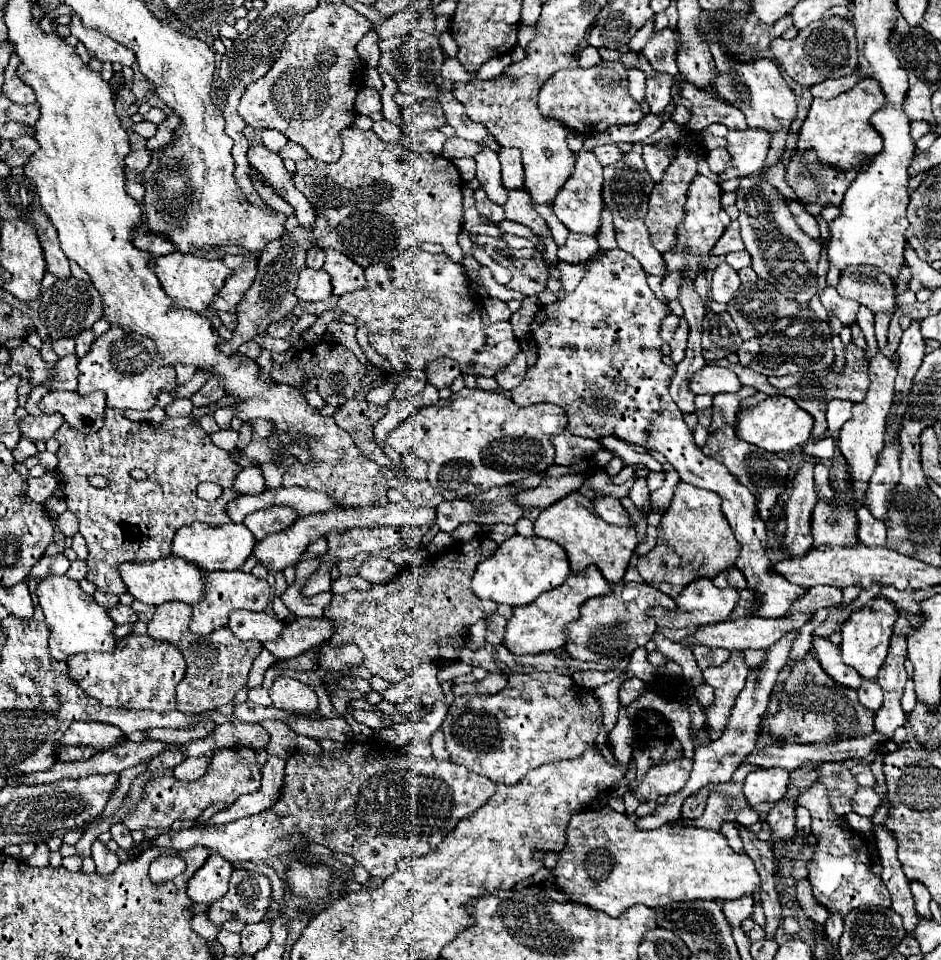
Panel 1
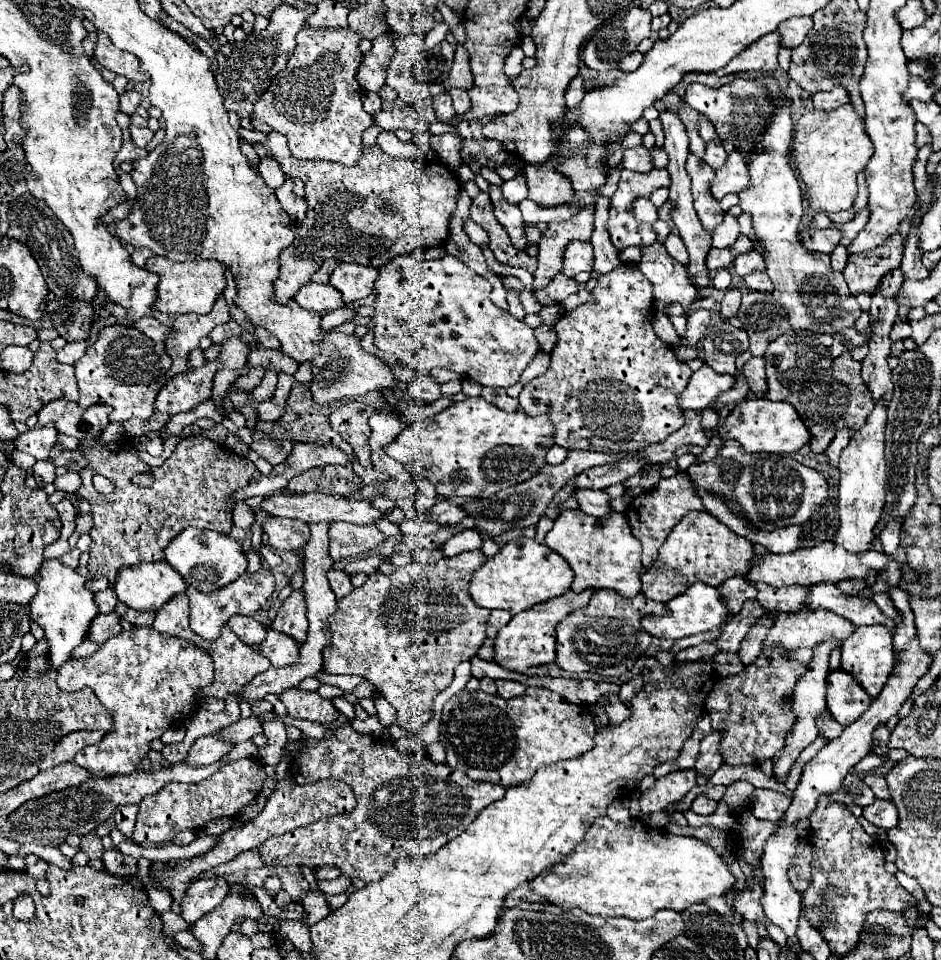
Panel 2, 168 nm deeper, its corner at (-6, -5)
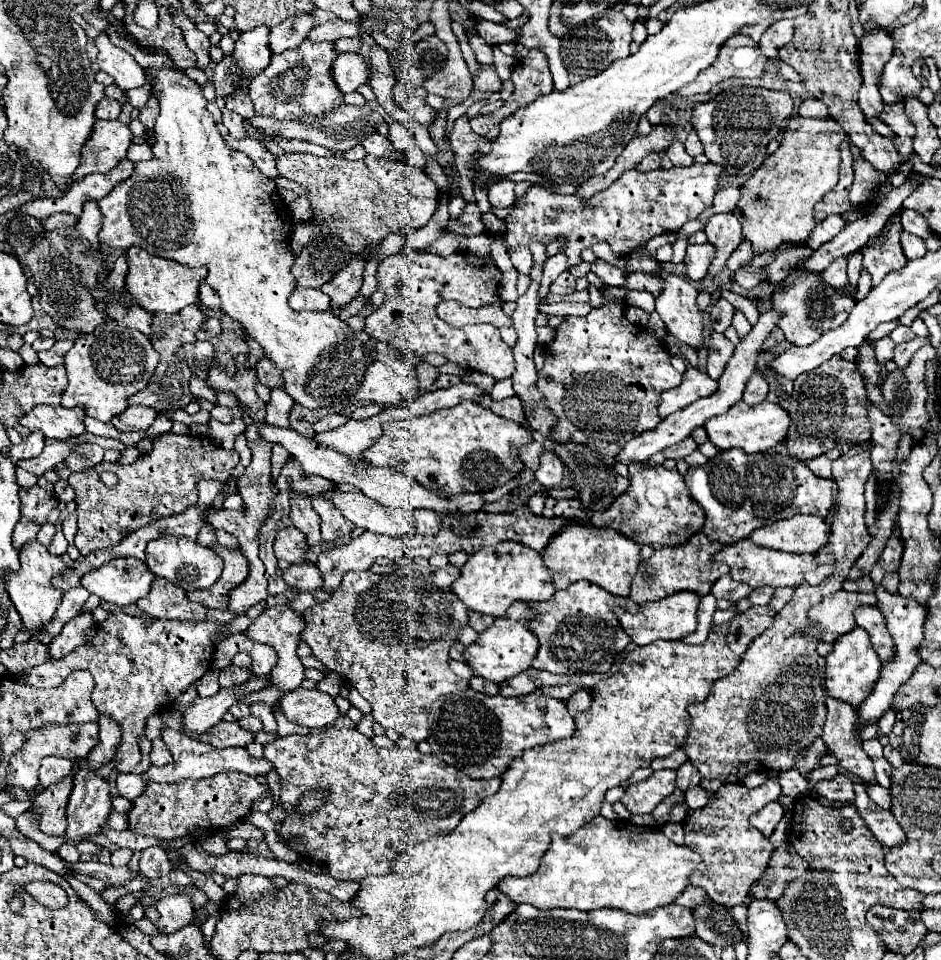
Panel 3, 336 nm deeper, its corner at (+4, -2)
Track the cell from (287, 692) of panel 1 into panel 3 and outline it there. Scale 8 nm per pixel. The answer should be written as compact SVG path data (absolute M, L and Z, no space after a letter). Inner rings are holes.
M295 688L295 690L287 692L279 702L279 710L291 722L307 726L307 728L329 726L339 716L339 710L337 710L333 698L325 692L319 692L317 688L313 688L313 690Z

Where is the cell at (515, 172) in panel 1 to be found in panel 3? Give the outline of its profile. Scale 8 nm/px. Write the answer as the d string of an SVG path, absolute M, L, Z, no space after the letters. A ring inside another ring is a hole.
M503 180L497 182L493 186L489 186L489 202L493 208L507 208L509 204L515 202L515 194L513 194L515 182L513 180Z

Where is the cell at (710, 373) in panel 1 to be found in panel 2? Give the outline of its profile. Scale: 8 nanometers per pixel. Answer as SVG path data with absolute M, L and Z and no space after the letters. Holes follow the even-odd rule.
M703 365L699 371L691 375L689 385L679 395L679 407L683 411L703 411L733 385L735 379L731 375L719 375L711 367Z

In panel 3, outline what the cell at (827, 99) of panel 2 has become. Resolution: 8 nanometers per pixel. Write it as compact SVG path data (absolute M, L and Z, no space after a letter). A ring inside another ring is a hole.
M809 98L809 100L803 100L803 102L801 102L799 114L801 114L801 116L819 116L819 118L827 118L827 116L829 116L829 108L827 108L827 104L823 104L821 100Z

